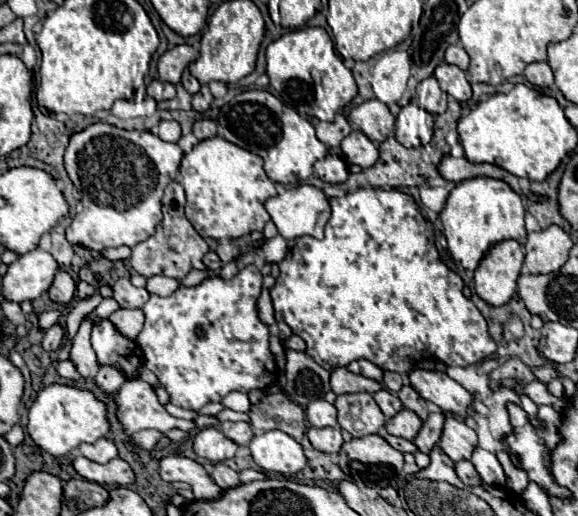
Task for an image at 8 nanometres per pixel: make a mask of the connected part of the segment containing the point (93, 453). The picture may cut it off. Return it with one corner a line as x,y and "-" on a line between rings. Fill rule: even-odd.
99,438
95,444
81,444
79,454
93,462
105,464
105,462
117,458
117,446
107,438

